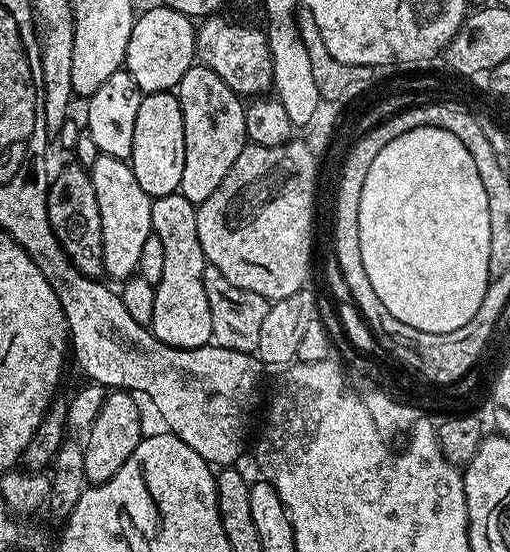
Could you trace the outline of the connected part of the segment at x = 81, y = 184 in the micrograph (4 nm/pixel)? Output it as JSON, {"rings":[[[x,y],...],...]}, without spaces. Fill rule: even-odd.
{"rings":[[[76,162],[70,163],[51,181],[47,190],[46,212],[53,234],[65,248],[71,262],[82,274],[101,277],[103,268],[103,234],[99,204],[96,201],[95,186],[91,182],[89,171]]]}

